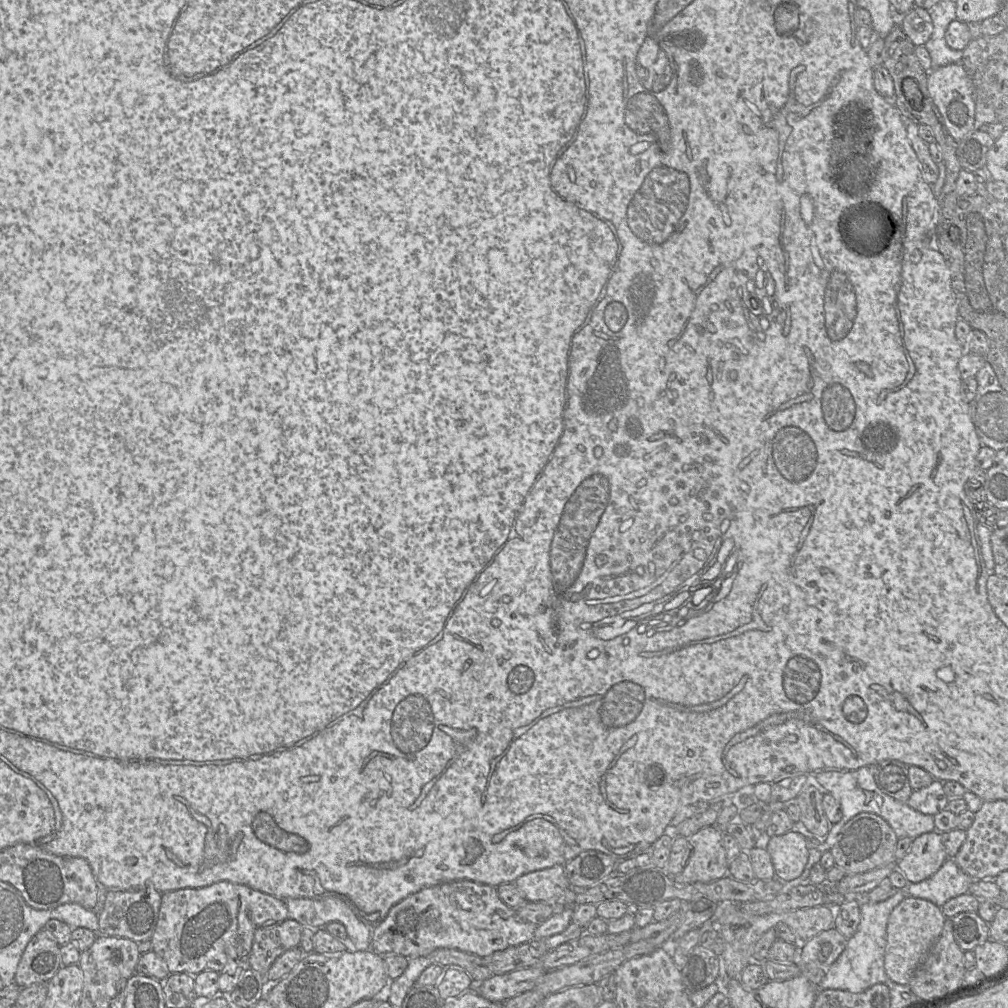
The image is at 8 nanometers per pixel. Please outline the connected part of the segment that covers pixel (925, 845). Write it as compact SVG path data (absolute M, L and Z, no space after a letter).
M934 830L913 839L909 851L897 862L897 867L909 883L916 883L936 873L947 858L941 833Z

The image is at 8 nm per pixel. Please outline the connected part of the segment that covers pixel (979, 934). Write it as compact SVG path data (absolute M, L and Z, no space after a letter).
M961 912L952 919L953 935L963 950L973 950L989 939L989 926L977 912Z

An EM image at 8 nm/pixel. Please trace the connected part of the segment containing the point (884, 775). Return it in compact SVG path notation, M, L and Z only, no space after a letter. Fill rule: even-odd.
M886 760L872 766L877 786L888 796L907 802L913 791L908 776L909 766L897 760Z

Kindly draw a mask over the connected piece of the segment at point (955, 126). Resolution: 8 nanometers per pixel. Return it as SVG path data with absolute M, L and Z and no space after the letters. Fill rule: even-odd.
M952 63L929 71L928 90L943 117L949 133L956 141L960 141L975 130L974 88L961 63Z

